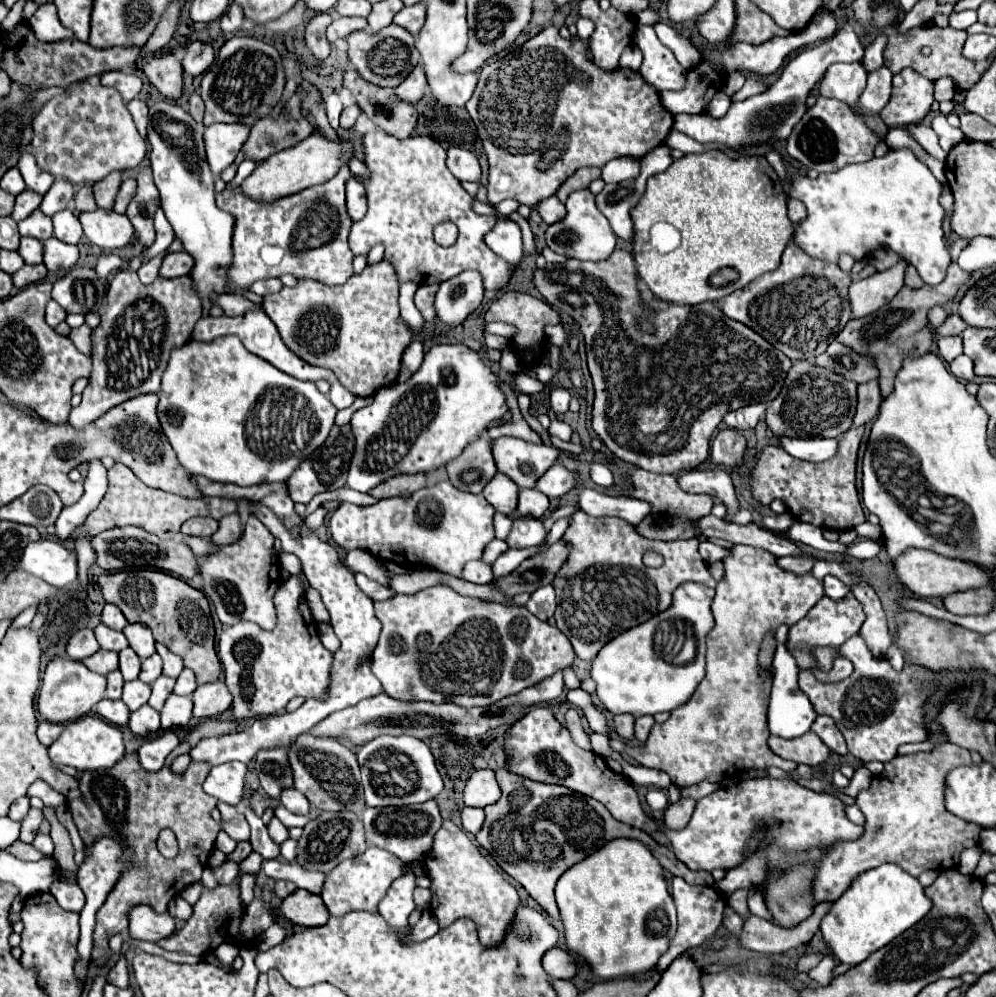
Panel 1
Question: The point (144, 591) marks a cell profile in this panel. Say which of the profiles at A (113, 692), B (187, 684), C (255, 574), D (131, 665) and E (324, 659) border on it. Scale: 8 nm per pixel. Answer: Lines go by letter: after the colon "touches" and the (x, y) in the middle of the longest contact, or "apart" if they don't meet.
A: apart
B: touches (194, 674)
C: touches (206, 597)
D: apart
E: touches (219, 661)

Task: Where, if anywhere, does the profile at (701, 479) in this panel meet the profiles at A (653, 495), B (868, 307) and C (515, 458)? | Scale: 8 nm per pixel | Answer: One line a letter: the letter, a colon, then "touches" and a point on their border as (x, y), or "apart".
A: touches (680, 487)
B: apart
C: apart

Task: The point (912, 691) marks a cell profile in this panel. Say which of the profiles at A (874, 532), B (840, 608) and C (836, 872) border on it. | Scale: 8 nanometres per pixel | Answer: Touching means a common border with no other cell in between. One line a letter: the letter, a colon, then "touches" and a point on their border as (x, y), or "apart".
A: apart
B: touches (807, 669)
C: touches (890, 759)

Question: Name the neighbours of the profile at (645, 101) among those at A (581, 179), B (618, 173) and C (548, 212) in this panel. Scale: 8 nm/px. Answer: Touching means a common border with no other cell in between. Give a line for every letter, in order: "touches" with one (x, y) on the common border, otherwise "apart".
A: touches (574, 172)
B: touches (622, 156)
C: touches (543, 198)

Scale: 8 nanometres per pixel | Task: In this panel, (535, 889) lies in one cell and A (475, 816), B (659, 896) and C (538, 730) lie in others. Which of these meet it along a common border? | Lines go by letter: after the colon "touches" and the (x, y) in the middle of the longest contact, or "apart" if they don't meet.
A: touches (482, 823)
B: touches (594, 853)
C: touches (582, 794)

